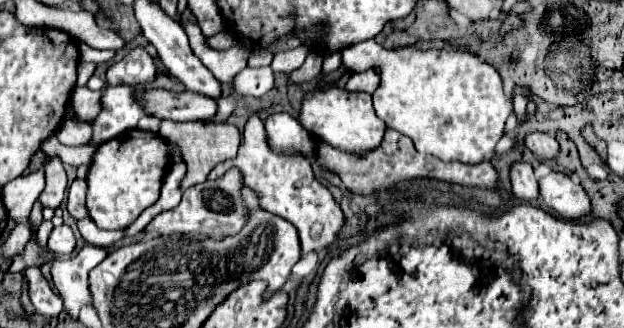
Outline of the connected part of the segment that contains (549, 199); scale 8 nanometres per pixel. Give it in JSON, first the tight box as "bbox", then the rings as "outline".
{"bbox":[540,170,590,220],"outline":[[[552,170],[548,176],[540,178],[540,196],[544,204],[558,212],[566,220],[576,220],[590,212],[590,200],[584,188],[568,178],[568,174]]]}

